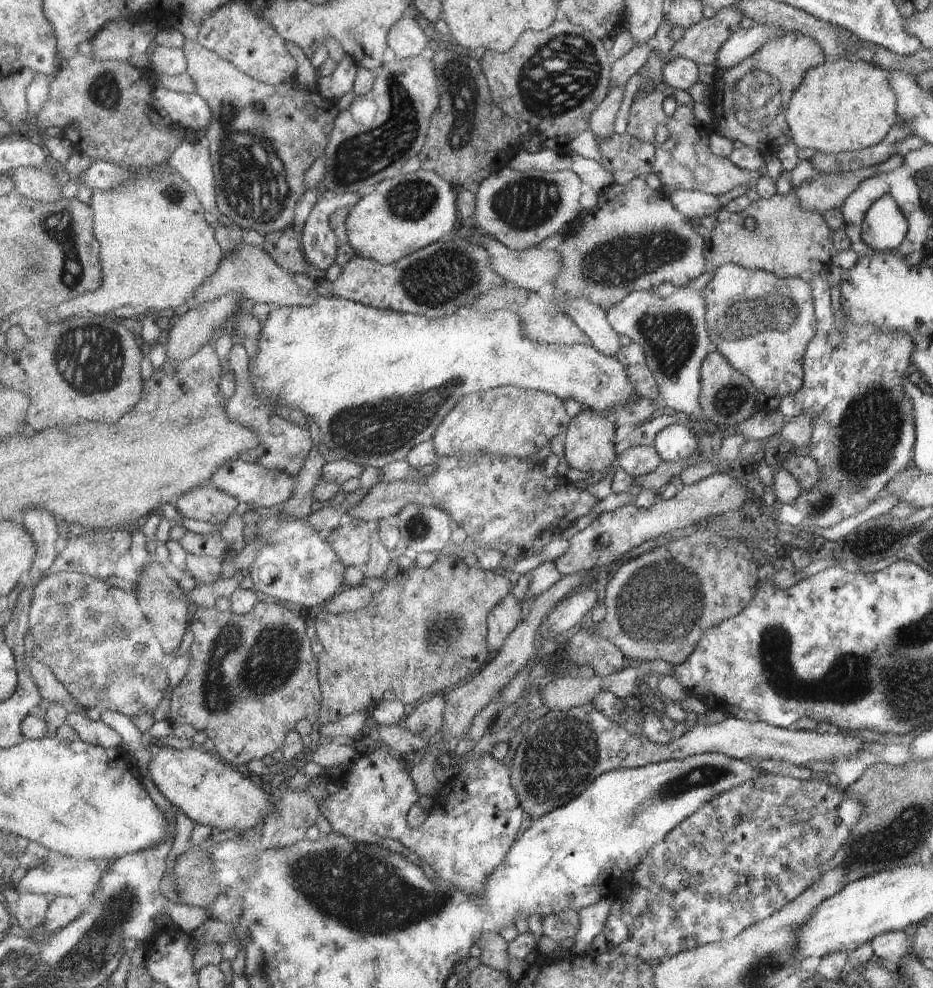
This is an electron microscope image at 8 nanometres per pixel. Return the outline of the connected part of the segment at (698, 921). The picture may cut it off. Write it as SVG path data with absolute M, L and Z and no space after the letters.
M760 773L755 780L737 784L727 792L716 796L715 799L705 803L699 811L687 820L679 824L675 830L672 830L663 842L657 843L648 855L642 860L632 874L630 884L637 884L637 904L629 904L629 896L616 895L616 899L611 906L610 915L607 920L607 926L603 932L606 941L611 944L610 953L618 955L621 958L641 958L645 962L649 960L662 960L668 957L677 956L681 952L690 951L697 947L704 947L705 944L713 944L731 940L739 935L744 928L751 927L752 924L765 920L792 900L799 896L807 887L811 885L811 877L819 873L821 865L831 861L835 852L845 838L849 836L852 828L855 828L861 818L861 812L865 806L857 796L849 796L841 787L831 786L824 776L815 774L811 780L795 780L789 776Z

